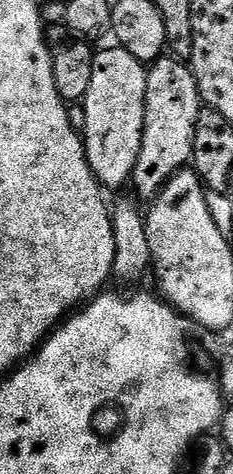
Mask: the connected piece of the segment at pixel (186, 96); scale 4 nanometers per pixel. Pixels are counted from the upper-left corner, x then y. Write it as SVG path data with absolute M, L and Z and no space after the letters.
M164 54L147 68L143 141L141 154L137 154L137 166L131 175L131 184L139 191L137 196L140 201L154 200L176 172L191 164L195 149L195 127L204 107L199 99L195 76L182 59Z

